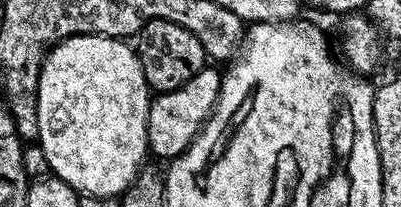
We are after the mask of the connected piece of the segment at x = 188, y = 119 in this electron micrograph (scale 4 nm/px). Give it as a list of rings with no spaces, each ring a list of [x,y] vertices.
[[[214,67],[201,69],[184,87],[176,87],[176,91],[159,93],[151,100],[148,111],[148,149],[151,154],[165,159],[178,157],[186,150],[195,137],[202,132],[203,125],[210,119],[218,104],[218,96],[222,90],[223,74],[217,73]]]

